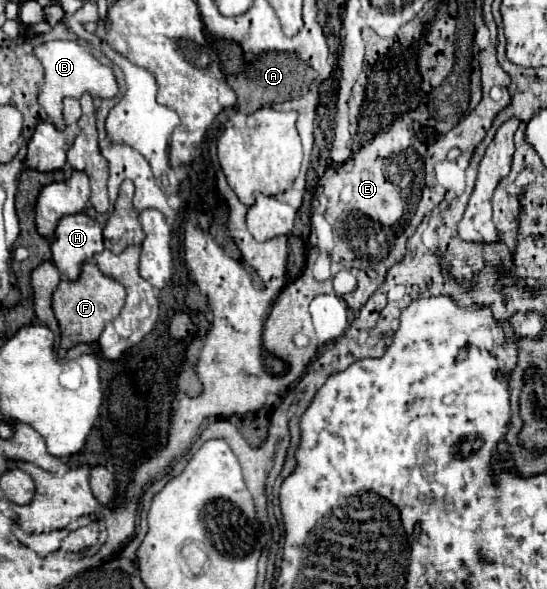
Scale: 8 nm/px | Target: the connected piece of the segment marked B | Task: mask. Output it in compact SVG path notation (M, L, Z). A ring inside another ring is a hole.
M54 40L46 42L38 48L34 48L34 56L40 58L44 66L44 82L42 90L38 94L40 106L46 110L48 118L58 130L64 130L64 120L62 120L62 100L66 96L70 98L80 98L84 92L90 92L92 98L112 98L118 94L118 84L112 74L112 70L104 64L100 64L84 46L78 42L70 40Z

